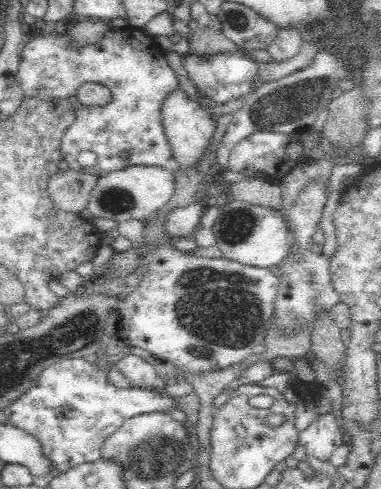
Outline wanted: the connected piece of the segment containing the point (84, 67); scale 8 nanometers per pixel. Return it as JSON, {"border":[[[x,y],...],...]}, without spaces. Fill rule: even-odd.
{"border":[[[126,25],[117,30],[111,29],[98,43],[87,45],[85,49],[75,50],[68,47],[65,35],[48,32],[42,37],[32,38],[29,43],[23,45],[18,63],[16,82],[23,95],[42,100],[62,99],[67,100],[76,113],[75,121],[64,131],[62,135],[62,159],[68,163],[68,167],[77,171],[100,176],[108,171],[123,169],[130,165],[168,166],[171,157],[171,148],[165,135],[162,124],[162,107],[171,94],[179,87],[179,81],[175,71],[171,69],[165,51],[155,39],[147,35],[142,28]],[[84,83],[101,83],[109,88],[113,99],[106,105],[84,105],[77,100],[76,90]],[[82,151],[93,151],[98,157],[94,165],[83,168],[77,157]],[[121,153],[129,153],[127,159],[121,157]]]}

